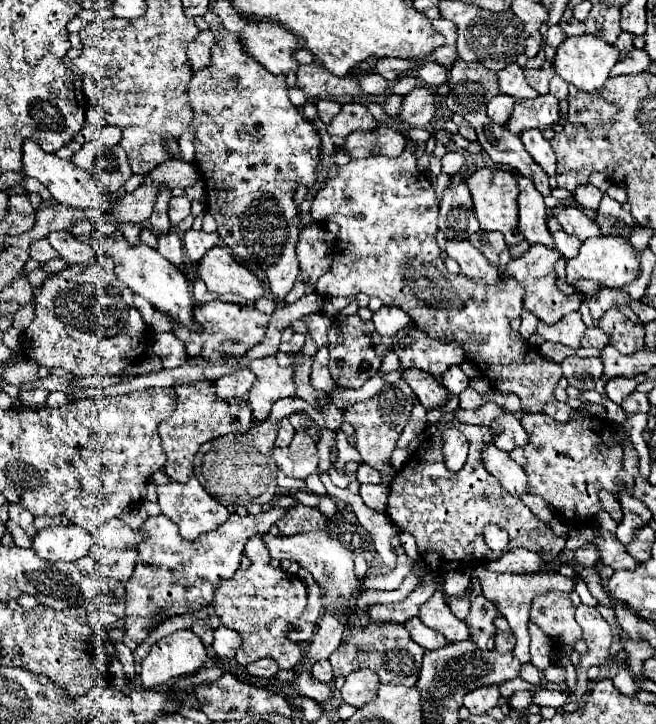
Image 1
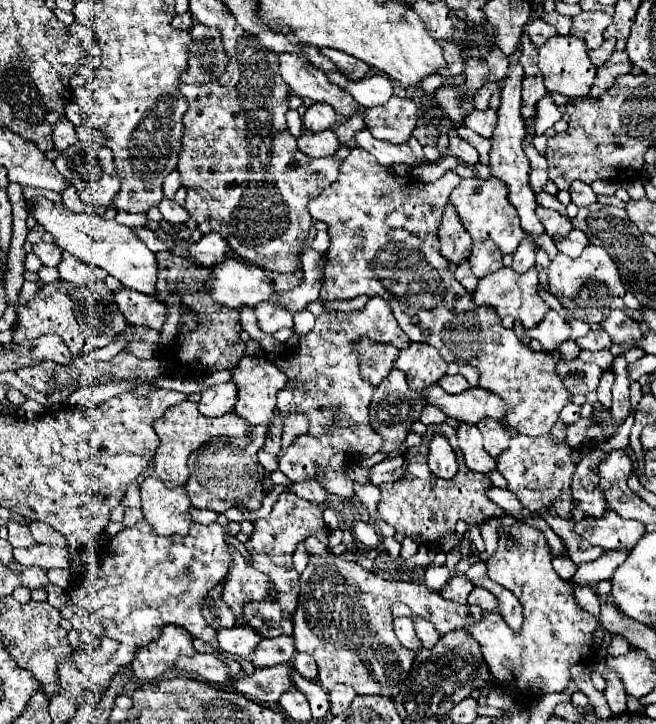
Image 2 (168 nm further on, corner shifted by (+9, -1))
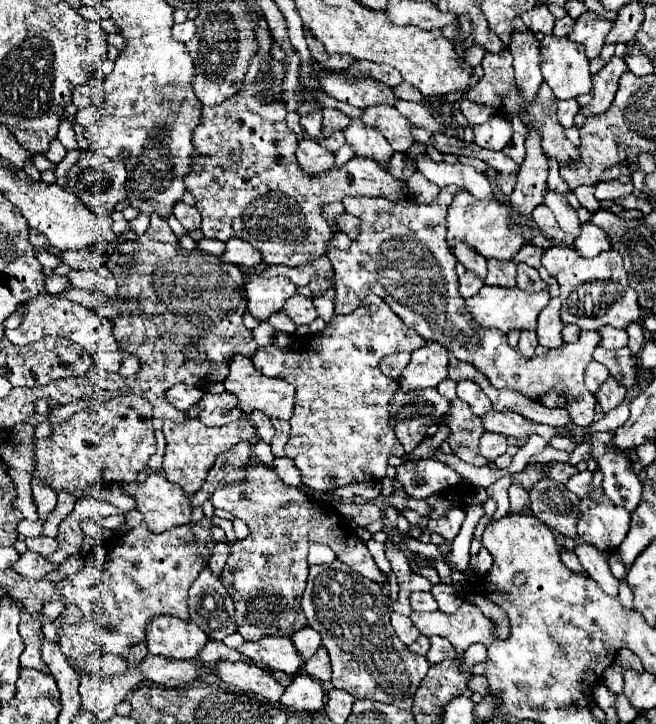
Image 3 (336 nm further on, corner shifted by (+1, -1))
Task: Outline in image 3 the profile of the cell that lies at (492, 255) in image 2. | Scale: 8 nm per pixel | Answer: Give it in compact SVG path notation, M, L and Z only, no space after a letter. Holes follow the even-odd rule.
M490 259L488 261L488 277L484 283L494 285L494 287L514 287L516 285L516 263Z

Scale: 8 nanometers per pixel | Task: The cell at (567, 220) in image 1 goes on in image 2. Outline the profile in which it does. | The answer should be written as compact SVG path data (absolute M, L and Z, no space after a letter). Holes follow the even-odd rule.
M538 207L538 209L536 209L536 215L538 215L540 223L544 225L544 229L546 229L546 233L548 233L550 237L554 237L556 233L564 237L564 235L568 235L568 233L574 229L572 223L570 223L570 219L564 217L564 215L560 215L558 211L550 211L550 209Z

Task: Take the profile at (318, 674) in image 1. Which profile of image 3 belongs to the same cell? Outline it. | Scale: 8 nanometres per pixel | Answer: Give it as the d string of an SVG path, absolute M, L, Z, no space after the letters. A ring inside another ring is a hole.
M320 647L320 649L316 651L316 655L306 661L304 669L306 669L306 673L308 673L312 679L316 679L316 681L330 681L332 669L330 669L328 651L326 651L324 647Z

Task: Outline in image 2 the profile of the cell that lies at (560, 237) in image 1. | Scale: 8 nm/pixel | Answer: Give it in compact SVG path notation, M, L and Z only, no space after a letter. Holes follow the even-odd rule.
M574 228L566 237L556 235L554 243L556 243L556 247L562 255L568 255L570 259L576 259L582 253L582 249L588 245L588 237L579 229Z

